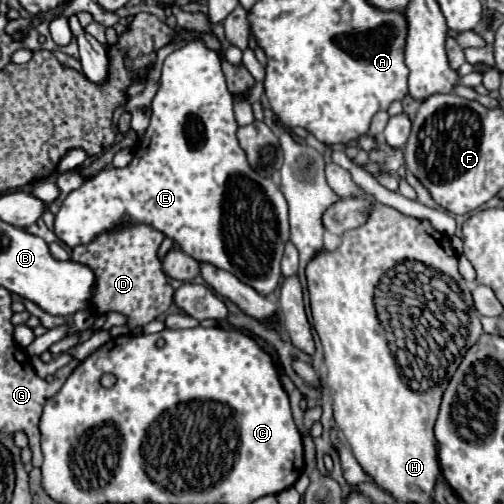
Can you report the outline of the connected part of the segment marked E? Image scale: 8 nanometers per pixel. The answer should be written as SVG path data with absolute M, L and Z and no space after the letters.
M194 39L190 41L188 45L172 51L164 65L162 65L162 77L160 77L160 85L158 85L158 93L156 97L152 99L152 115L150 115L150 125L148 125L148 131L144 133L144 137L136 143L134 147L134 159L128 167L124 169L114 169L114 167L108 167L104 171L100 171L96 177L92 179L86 179L82 183L82 187L78 187L76 191L72 191L60 205L60 211L56 213L54 217L54 233L56 237L66 243L68 247L78 247L78 245L84 245L84 243L90 243L90 239L94 239L96 235L100 235L102 231L110 231L114 225L120 225L120 221L132 221L132 223L148 223L152 225L154 229L162 231L166 237L172 237L182 251L186 251L188 255L192 255L196 261L206 261L206 263L212 263L232 275L236 275L242 283L254 287L258 293L262 295L270 295L274 293L274 289L278 287L278 281L280 281L280 259L282 259L282 251L284 251L284 245L288 243L288 235L290 235L290 225L288 225L288 207L286 207L286 199L282 195L282 191L272 183L272 179L268 177L262 177L258 175L248 163L246 163L246 155L244 151L240 149L238 145L238 139L236 139L236 121L234 121L234 111L232 111L232 93L228 91L226 87L226 81L224 81L224 73L222 73L222 67L220 67L220 55L212 49L208 49L200 39Z

